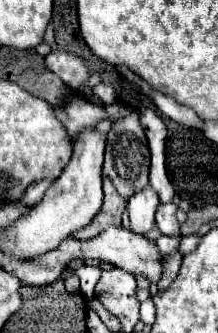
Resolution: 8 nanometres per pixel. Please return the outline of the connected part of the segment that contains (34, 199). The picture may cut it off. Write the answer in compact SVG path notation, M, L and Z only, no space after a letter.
M39 180L39 182L31 184L31 186L27 188L27 194L23 196L23 202L21 202L21 204L27 204L27 206L39 204L39 202L43 200L45 192L53 186L53 182L55 182L55 180Z

